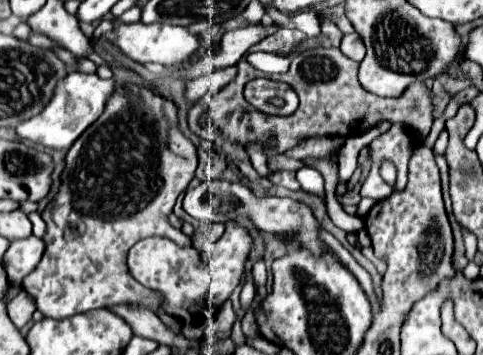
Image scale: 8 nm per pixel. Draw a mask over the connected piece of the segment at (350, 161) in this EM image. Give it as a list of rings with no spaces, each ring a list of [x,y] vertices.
[[[356,155],[340,157],[340,181],[348,181],[356,171]]]

